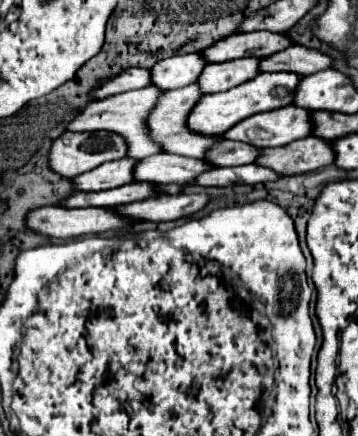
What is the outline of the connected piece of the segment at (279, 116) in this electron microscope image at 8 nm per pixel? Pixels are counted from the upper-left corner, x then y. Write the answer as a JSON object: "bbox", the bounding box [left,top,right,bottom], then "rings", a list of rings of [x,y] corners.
{"bbox":[221,105,313,147],"rings":[[[289,105],[251,115],[225,131],[221,137],[253,147],[279,147],[311,135],[311,129],[313,123],[309,111]]]}

